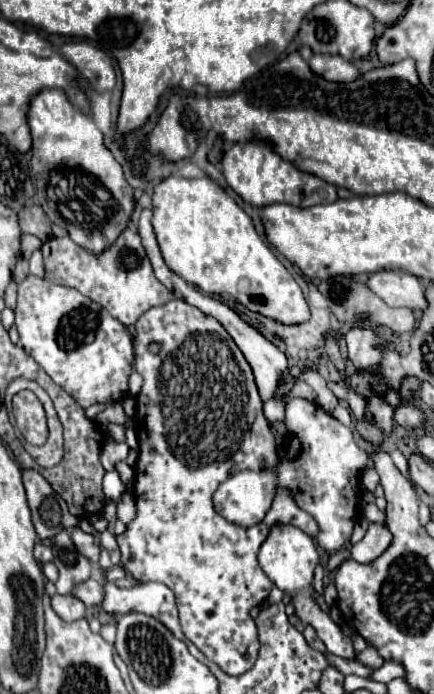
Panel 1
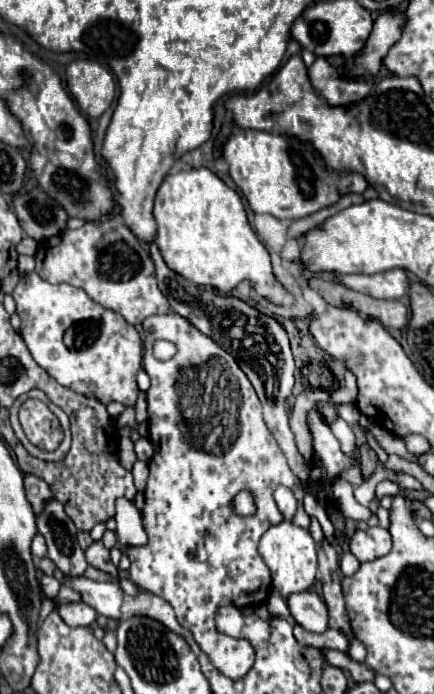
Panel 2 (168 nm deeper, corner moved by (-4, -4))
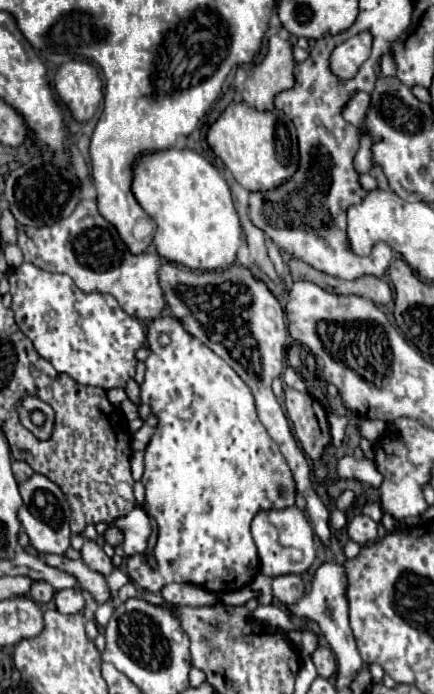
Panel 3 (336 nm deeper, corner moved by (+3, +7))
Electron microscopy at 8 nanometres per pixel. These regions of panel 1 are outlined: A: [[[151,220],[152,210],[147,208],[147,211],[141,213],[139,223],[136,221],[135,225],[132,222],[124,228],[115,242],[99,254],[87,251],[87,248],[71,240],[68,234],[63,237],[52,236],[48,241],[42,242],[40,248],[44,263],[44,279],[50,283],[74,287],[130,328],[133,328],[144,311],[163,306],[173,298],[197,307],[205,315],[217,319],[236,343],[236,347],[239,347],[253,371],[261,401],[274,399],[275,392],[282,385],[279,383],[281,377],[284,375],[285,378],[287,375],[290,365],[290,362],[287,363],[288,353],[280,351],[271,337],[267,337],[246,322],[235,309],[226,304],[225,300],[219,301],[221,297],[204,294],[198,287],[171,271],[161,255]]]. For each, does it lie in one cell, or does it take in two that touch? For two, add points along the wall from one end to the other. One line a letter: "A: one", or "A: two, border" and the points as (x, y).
A: two, border (136, 224), (142, 247), (154, 276), (174, 297)

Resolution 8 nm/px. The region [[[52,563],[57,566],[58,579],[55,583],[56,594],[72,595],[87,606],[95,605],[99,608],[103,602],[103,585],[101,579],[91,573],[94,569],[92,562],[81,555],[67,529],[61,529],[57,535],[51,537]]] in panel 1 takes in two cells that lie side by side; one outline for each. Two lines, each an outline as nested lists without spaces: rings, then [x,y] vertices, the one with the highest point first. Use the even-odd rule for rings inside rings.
[[[61,529],[50,539],[53,543],[50,547],[53,554],[52,563],[58,570],[58,579],[55,583],[56,594],[70,595],[75,584],[94,577],[94,573],[91,573],[91,568],[94,569],[94,566],[87,557],[77,551],[67,529]]]
[[[96,577],[87,579],[82,583],[77,583],[73,586],[71,590],[71,595],[80,599],[87,606],[91,608],[91,605],[95,605],[99,608],[101,602],[103,602],[103,585],[101,579],[95,581]]]

